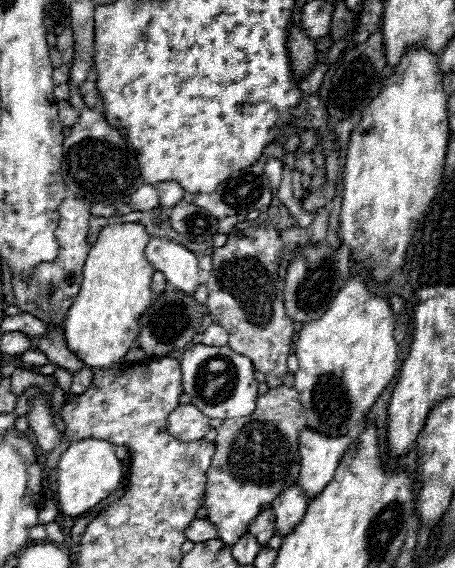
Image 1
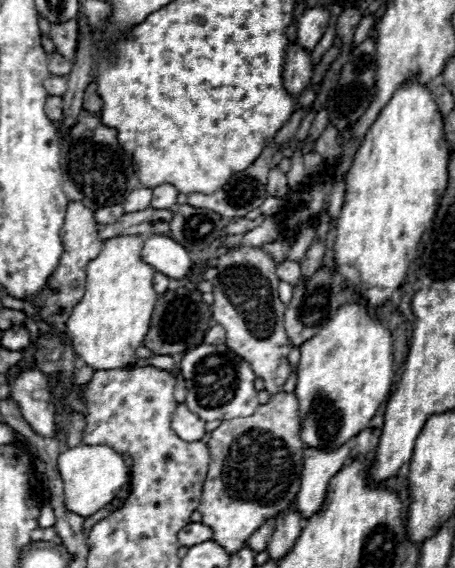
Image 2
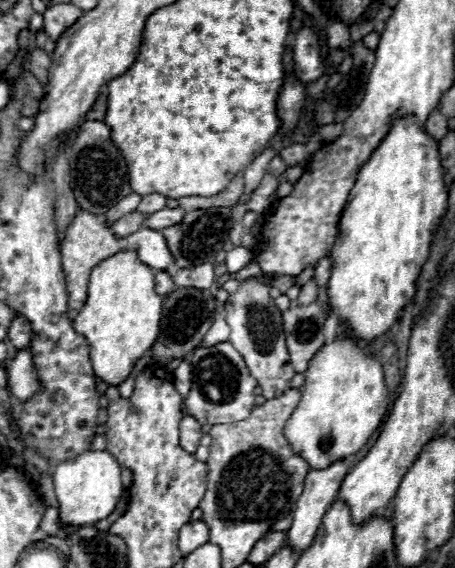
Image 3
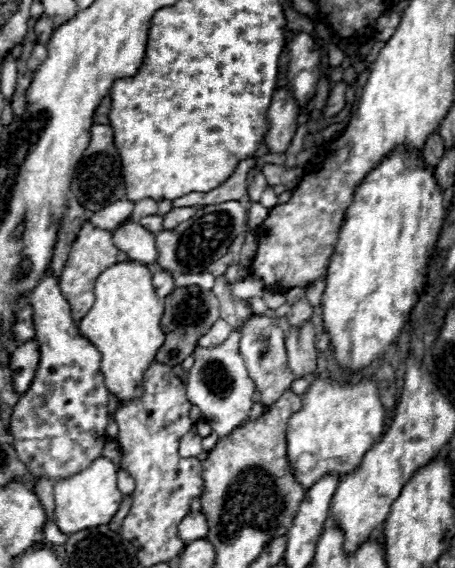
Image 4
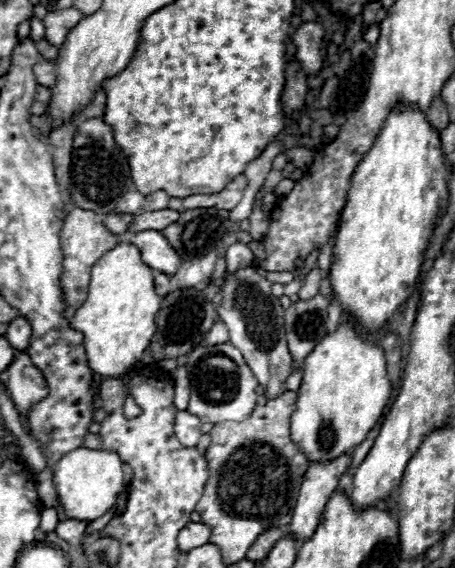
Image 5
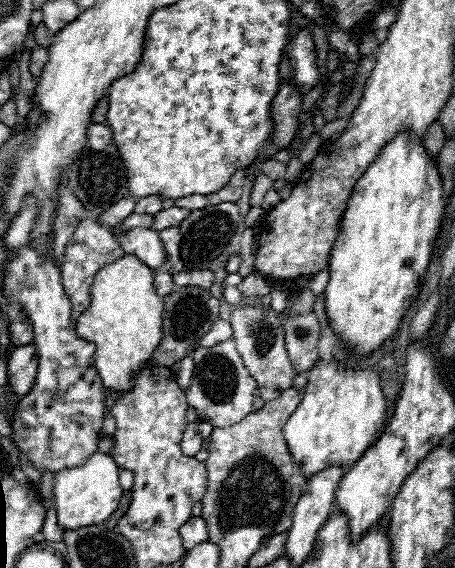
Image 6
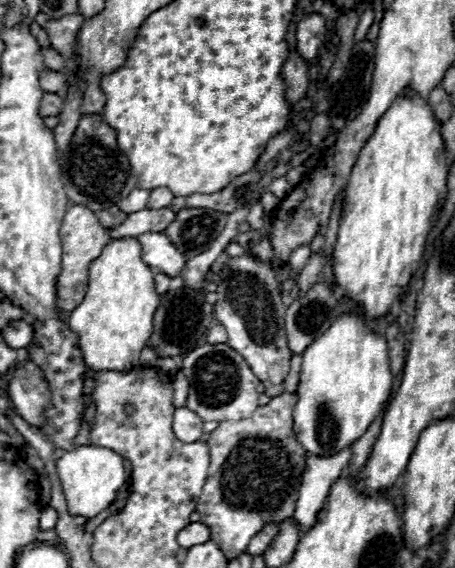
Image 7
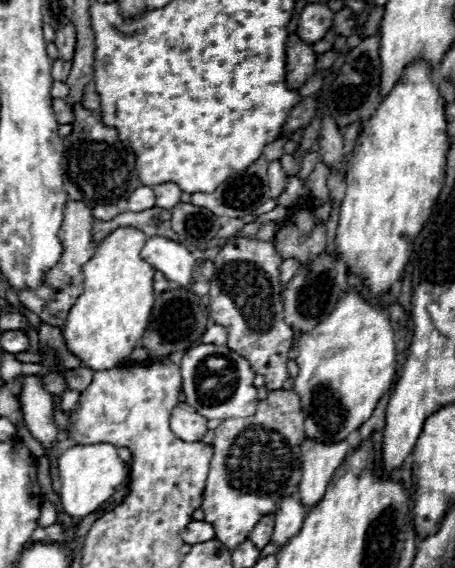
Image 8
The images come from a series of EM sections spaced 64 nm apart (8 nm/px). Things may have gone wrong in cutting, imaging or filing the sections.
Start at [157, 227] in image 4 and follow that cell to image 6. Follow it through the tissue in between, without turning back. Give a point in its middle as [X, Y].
[135, 221]

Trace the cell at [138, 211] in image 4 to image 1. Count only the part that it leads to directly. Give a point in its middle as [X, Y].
[171, 194]

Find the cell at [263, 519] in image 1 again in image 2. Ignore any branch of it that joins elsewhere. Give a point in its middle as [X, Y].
[259, 542]

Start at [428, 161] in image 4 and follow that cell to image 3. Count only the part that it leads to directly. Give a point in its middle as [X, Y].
[436, 128]

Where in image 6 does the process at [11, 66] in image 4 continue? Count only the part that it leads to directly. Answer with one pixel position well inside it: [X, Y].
[3, 93]

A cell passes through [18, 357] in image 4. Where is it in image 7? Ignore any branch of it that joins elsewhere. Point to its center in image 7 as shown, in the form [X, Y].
[29, 390]

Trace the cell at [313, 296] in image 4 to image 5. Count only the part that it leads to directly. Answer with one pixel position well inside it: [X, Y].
[326, 255]

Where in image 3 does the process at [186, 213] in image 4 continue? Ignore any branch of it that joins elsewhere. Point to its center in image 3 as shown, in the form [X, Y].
[169, 217]

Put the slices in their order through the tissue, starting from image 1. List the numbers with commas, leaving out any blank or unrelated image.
1, 8, 2, 7, 5, 3, 6, 4

